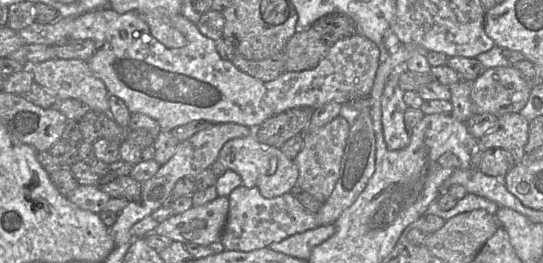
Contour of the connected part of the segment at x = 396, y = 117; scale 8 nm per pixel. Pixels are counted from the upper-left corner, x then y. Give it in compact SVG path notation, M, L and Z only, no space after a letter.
M401 69L393 71L385 85L381 99L381 121L386 146L389 150L401 150L408 146L410 135L405 123L404 113L408 107L404 102L404 92L399 86Z

